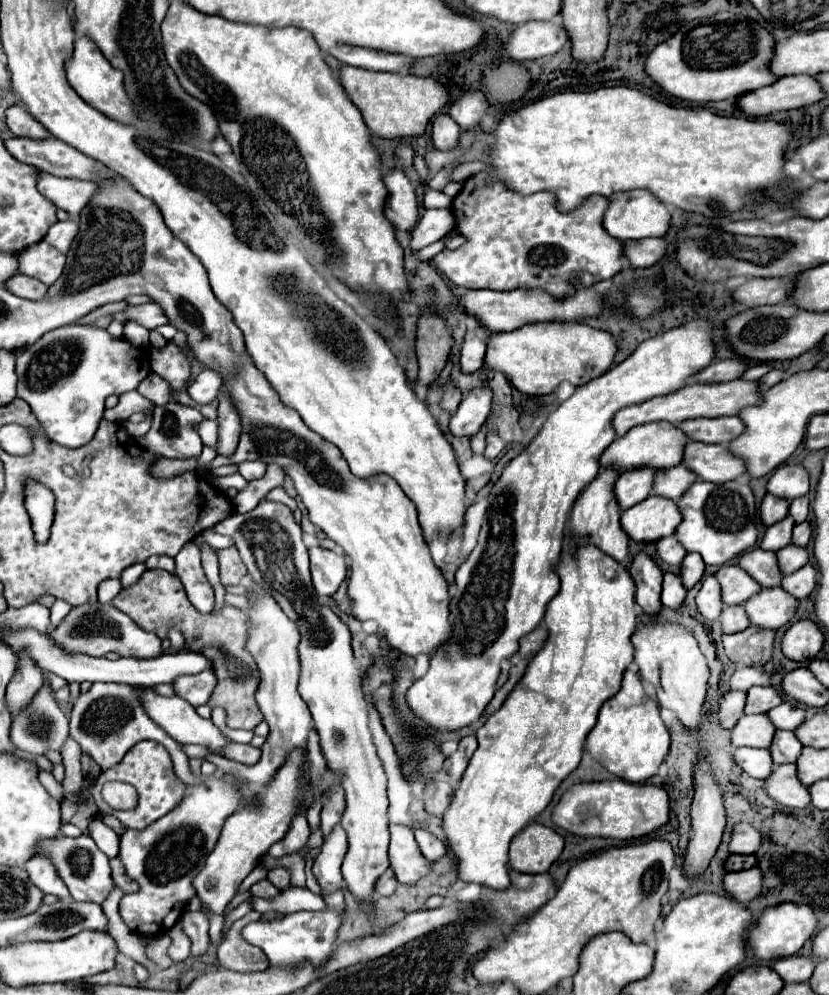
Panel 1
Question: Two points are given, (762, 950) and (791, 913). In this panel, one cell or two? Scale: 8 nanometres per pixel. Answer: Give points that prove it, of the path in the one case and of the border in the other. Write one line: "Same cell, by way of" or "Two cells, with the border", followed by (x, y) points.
Same cell, by way of (777, 932)

